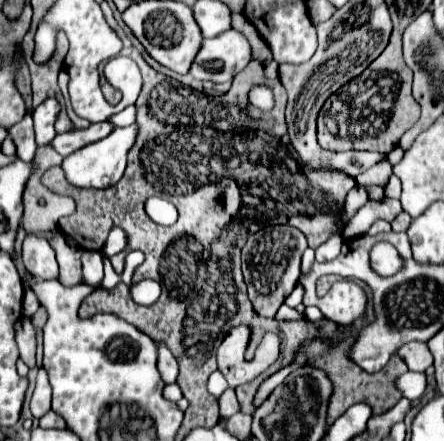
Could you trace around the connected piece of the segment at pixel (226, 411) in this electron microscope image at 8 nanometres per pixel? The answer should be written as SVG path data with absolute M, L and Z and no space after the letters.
M228 388L222 396L220 396L220 416L232 416L240 412L240 402L234 394L234 388Z

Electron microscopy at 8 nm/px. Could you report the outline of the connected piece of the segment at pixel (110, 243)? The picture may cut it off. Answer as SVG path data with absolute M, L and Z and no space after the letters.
M114 226L112 232L110 232L110 236L108 236L108 240L106 240L106 244L104 244L104 254L106 256L116 256L116 254L124 252L126 246L128 246L128 238L126 238L124 230L120 230L120 228Z

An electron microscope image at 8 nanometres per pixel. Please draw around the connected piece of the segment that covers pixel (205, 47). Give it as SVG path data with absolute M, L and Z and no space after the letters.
M228 30L212 40L204 40L190 74L198 80L210 80L214 84L230 82L240 70L244 70L252 60L252 46L238 34L238 30Z

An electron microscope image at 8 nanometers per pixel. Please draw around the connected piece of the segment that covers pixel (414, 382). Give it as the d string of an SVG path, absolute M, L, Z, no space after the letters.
M406 372L398 378L396 384L408 400L418 400L426 390L426 374L424 372Z

